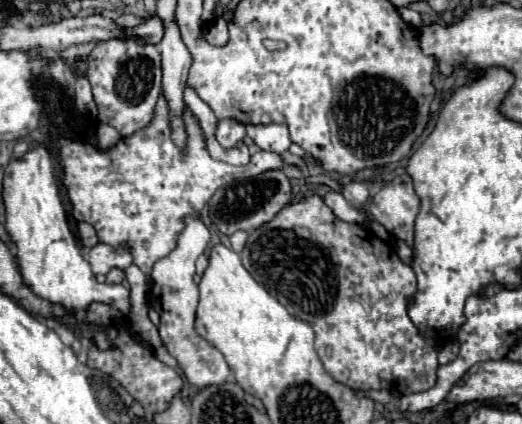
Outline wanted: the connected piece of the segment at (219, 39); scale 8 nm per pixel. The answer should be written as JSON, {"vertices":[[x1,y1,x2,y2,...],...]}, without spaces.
{"vertices":[[222,16,212,20,212,24,208,24,208,28,204,28,204,38,212,46,226,46,228,44,228,24,226,24,226,20]]}

